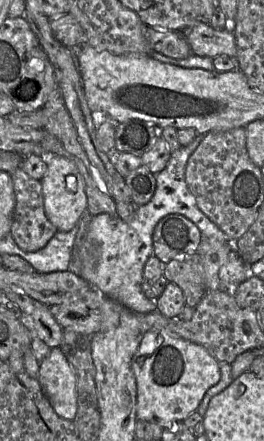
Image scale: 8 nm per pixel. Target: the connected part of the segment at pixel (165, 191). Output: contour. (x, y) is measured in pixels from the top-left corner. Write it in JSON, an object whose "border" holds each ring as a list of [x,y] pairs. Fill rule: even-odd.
{"border":[[[197,134],[195,139],[187,146],[181,146],[177,151],[172,152],[167,166],[156,175],[157,188],[151,201],[146,205],[137,207],[136,215],[131,222],[125,222],[118,216],[99,214],[92,216],[88,231],[80,242],[78,249],[75,246],[75,267],[70,268],[77,275],[88,281],[93,288],[96,288],[105,296],[117,301],[135,313],[151,313],[157,310],[156,302],[145,296],[142,284],[145,281],[143,270],[147,260],[153,255],[153,233],[156,225],[161,219],[170,214],[181,214],[192,221],[201,231],[203,237],[213,238],[223,243],[232,242],[229,237],[212,222],[198,207],[195,197],[190,192],[186,183],[186,166],[189,157],[206,134]],[[91,249],[99,250],[99,259],[95,261]]]}

